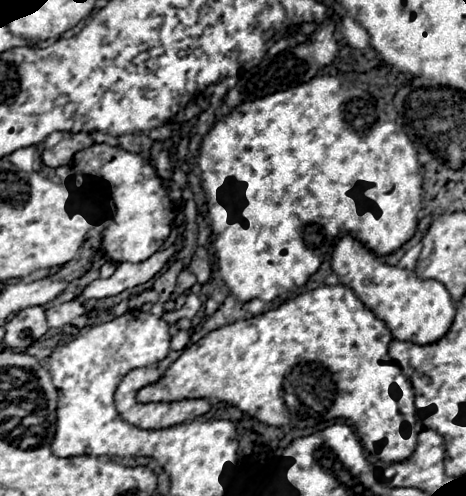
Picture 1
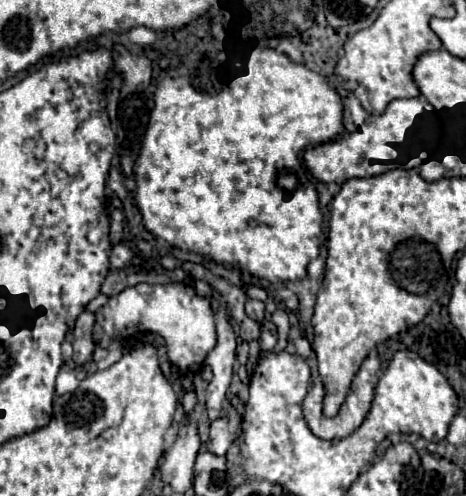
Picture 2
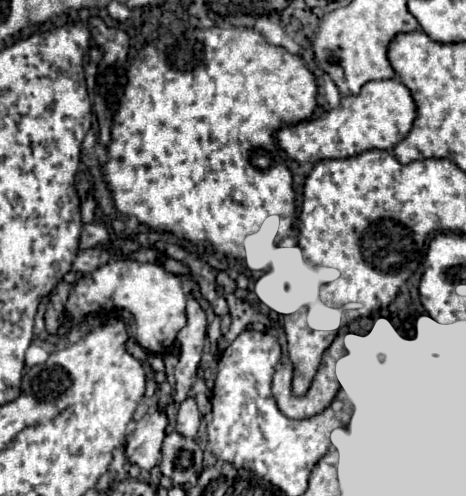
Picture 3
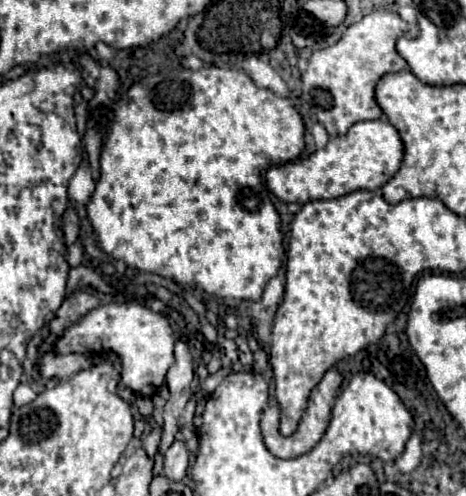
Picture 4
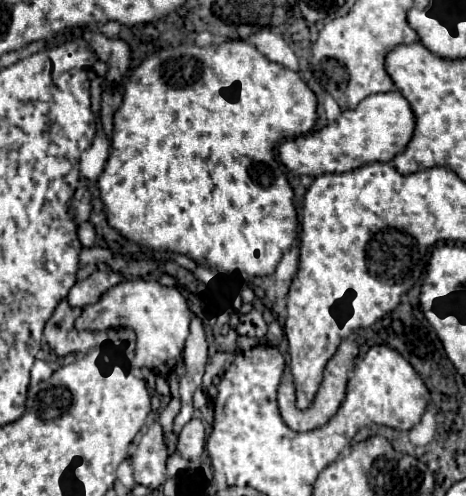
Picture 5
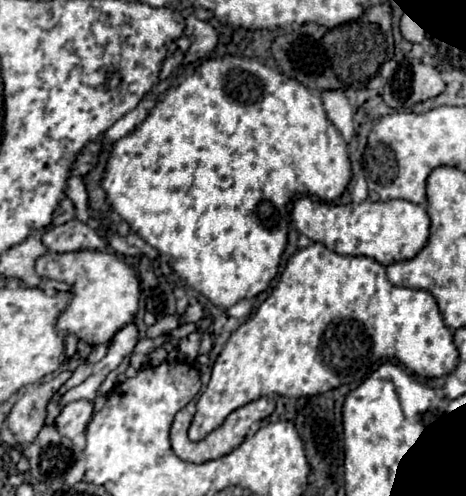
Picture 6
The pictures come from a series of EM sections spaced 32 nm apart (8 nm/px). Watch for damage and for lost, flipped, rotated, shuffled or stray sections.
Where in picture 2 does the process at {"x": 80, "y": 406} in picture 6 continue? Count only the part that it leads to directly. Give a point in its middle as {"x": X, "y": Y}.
{"x": 219, "y": 436}

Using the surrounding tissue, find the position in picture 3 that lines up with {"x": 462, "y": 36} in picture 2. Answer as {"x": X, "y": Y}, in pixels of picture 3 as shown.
{"x": 441, "y": 19}

